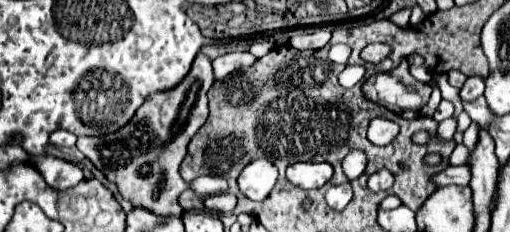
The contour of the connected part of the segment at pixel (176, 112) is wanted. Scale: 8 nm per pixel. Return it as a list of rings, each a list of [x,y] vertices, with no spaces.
[[[198,54],[192,70],[180,86],[168,92],[154,94],[134,114],[134,118],[114,134],[106,136],[80,136],[76,148],[118,186],[118,194],[134,206],[144,206],[158,216],[180,216],[178,196],[190,184],[178,174],[178,166],[186,156],[190,138],[200,130],[208,118],[208,90],[214,84],[212,64],[204,54]]]

